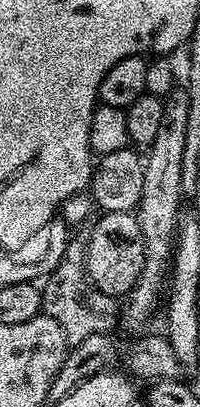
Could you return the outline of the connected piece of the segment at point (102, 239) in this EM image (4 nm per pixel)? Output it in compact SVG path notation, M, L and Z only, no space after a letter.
M131 211L104 212L100 217L102 218L97 224L91 225L92 237L85 256L85 270L88 273L88 280L103 294L124 298L136 287L136 280L142 274L144 265L144 236L140 233L140 221Z

